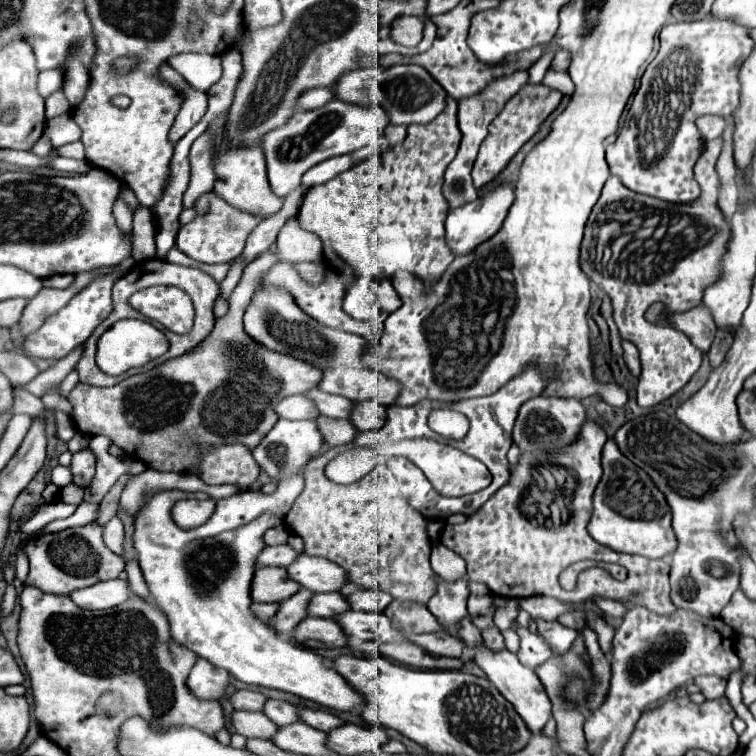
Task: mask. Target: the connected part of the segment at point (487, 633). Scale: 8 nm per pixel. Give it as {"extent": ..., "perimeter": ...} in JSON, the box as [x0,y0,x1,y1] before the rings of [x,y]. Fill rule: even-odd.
{"extent":[481,626,505,650],"perimeter":[[[491,626],[491,628],[485,628],[481,634],[483,634],[483,640],[485,640],[485,646],[489,646],[489,648],[493,648],[493,650],[501,650],[501,648],[505,648],[505,644],[503,644],[503,636],[501,636],[499,628]]]}

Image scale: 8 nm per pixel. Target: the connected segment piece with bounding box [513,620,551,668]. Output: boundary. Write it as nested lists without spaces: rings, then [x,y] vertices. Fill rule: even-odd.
[[[513,620],[513,630],[517,632],[521,644],[519,644],[519,662],[527,668],[535,668],[537,664],[551,658],[551,652],[547,652],[547,644],[543,644],[543,638],[539,634],[531,634],[527,628],[519,626],[517,620]]]

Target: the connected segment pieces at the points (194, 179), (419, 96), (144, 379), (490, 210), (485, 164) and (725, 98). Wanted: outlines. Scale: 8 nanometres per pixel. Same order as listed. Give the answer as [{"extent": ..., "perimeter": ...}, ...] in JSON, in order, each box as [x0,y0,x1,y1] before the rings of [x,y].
[{"extent":[185,132,215,208],"perimeter":[[[211,132],[199,136],[191,150],[189,150],[189,166],[191,166],[191,180],[185,190],[185,208],[191,208],[195,200],[213,188],[215,174],[211,166]]]},{"extent":[333,64,447,124],"perimeter":[[[397,64],[389,68],[357,68],[345,72],[333,88],[337,100],[357,104],[363,108],[379,106],[385,110],[391,124],[427,124],[431,122],[445,104],[447,92],[443,92],[441,84],[433,80],[433,76],[415,64]]]},{"extent":[67,216,323,472],"perimeter":[[[297,216],[285,222],[285,226],[277,236],[275,246],[277,252],[263,252],[245,268],[243,278],[229,296],[229,304],[231,304],[229,312],[223,318],[217,318],[211,334],[201,344],[191,348],[187,354],[175,360],[167,360],[149,372],[129,376],[119,384],[115,384],[113,388],[95,388],[87,384],[77,384],[67,396],[67,400],[73,406],[71,420],[77,426],[77,430],[91,436],[103,434],[111,438],[113,444],[117,444],[129,456],[135,456],[135,460],[141,460],[149,468],[159,472],[187,472],[191,466],[197,466],[201,462],[201,456],[207,448],[219,444],[243,444],[249,450],[253,450],[255,444],[259,444],[259,440],[263,440],[263,436],[277,422],[273,404],[285,396],[303,394],[315,388],[323,376],[321,368],[315,368],[313,364],[307,364],[291,354],[263,348],[243,328],[243,320],[241,320],[243,312],[255,288],[261,284],[265,274],[271,270],[271,266],[279,262],[315,262],[321,256],[319,236],[313,236],[311,232],[303,230],[299,226]]]},{"extent":[445,182,515,256],"perimeter":[[[503,182],[497,188],[493,188],[491,192],[483,194],[481,198],[477,198],[473,202],[467,202],[467,204],[463,204],[459,208],[453,208],[449,212],[449,216],[447,216],[447,222],[445,222],[447,242],[453,248],[453,252],[457,256],[459,254],[467,254],[467,252],[471,252],[471,248],[475,248],[483,240],[489,240],[501,228],[501,224],[503,224],[513,200],[515,200],[515,184]]]},{"extent":[472,84,563,188],"perimeter":[[[525,84],[499,112],[499,116],[488,127],[487,138],[481,148],[472,169],[474,185],[482,188],[505,168],[505,164],[517,154],[517,150],[539,130],[539,124],[557,108],[563,94],[545,84]]]},{"extent":[607,16,755,202],"perimeter":[[[709,16],[697,22],[677,22],[661,30],[661,46],[655,60],[647,66],[641,86],[633,96],[629,118],[619,132],[617,140],[607,146],[607,164],[611,174],[619,176],[621,182],[647,196],[655,196],[667,202],[691,202],[699,198],[701,190],[693,178],[693,166],[703,150],[703,140],[695,126],[695,120],[703,114],[729,116],[739,106],[739,80],[737,72],[743,60],[753,50],[755,42],[749,36],[749,28],[739,26],[727,18]]]}]

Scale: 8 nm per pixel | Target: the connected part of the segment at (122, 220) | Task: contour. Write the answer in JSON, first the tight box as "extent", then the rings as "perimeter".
{"extent":[115,200,133,232],"perimeter":[[[117,200],[115,202],[115,218],[117,218],[117,226],[121,228],[121,232],[131,232],[131,220],[133,220],[133,214],[131,210],[121,202]]]}

